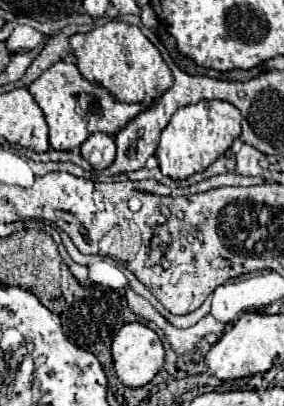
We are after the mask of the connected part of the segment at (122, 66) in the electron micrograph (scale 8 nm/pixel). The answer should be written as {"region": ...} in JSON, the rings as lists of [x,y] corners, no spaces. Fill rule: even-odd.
{"region":[[[109,21],[89,33],[71,35],[69,45],[77,57],[79,73],[87,81],[105,87],[119,103],[149,105],[173,85],[171,69],[165,65],[157,47],[141,33],[139,27],[127,25],[123,21]]]}

